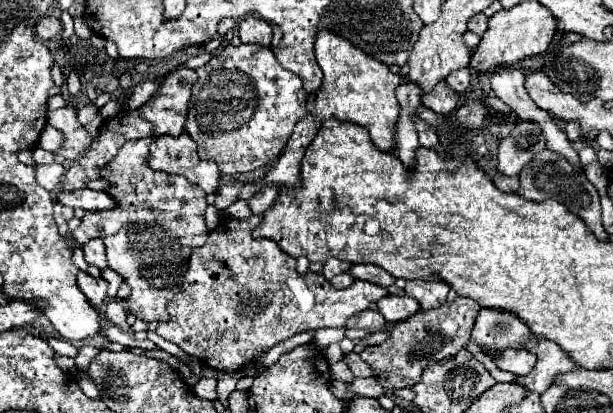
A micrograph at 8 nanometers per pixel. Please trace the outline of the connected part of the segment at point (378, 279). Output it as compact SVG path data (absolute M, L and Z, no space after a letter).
M353 264L351 266L351 276L355 278L365 278L369 282L375 282L379 286L393 286L395 284L395 278L391 274L387 274L387 270L379 268L379 266L371 266L371 264Z

